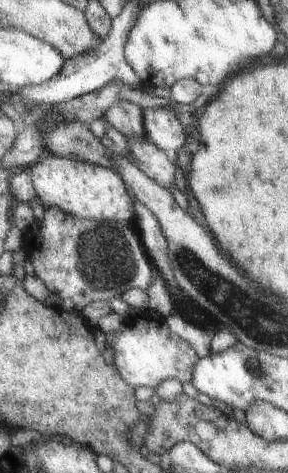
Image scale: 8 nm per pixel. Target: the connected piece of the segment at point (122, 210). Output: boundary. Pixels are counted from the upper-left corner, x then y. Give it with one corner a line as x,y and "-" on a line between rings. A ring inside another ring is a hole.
44,155
36,165
32,165
32,181
44,207
60,207
68,215
76,215
80,219
128,221
136,213
136,197
116,169
56,155

